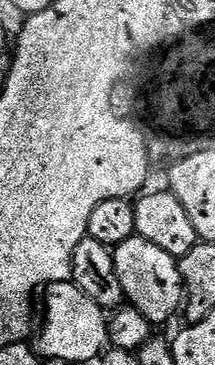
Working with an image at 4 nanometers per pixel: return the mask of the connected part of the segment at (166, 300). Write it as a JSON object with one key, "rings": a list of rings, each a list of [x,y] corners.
{"rings":[[[131,236],[127,241],[115,246],[111,250],[112,269],[116,272],[116,281],[120,284],[120,289],[124,292],[124,297],[129,306],[138,310],[149,323],[156,321],[168,321],[177,312],[181,300],[181,286],[178,284],[177,262],[168,254],[163,253],[158,247],[154,247],[148,241],[143,241],[141,237]]]}

